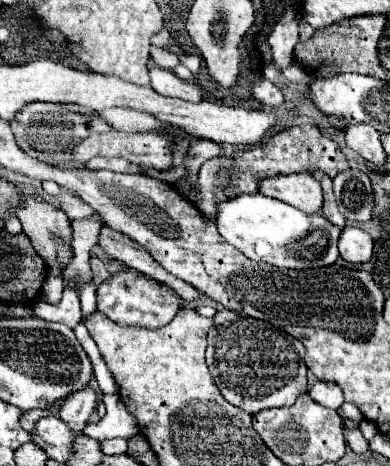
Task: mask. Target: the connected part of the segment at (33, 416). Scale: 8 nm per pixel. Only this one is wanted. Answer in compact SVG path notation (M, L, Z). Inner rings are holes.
M59 399L59 403L53 403L51 407L47 407L47 409L35 409L35 411L27 411L27 413L21 413L21 419L19 419L19 423L21 423L21 427L27 431L27 433L31 433L31 431L35 431L35 423L41 419L41 417L47 417L47 415L57 415L59 411L59 405L63 405L65 403L65 399Z

